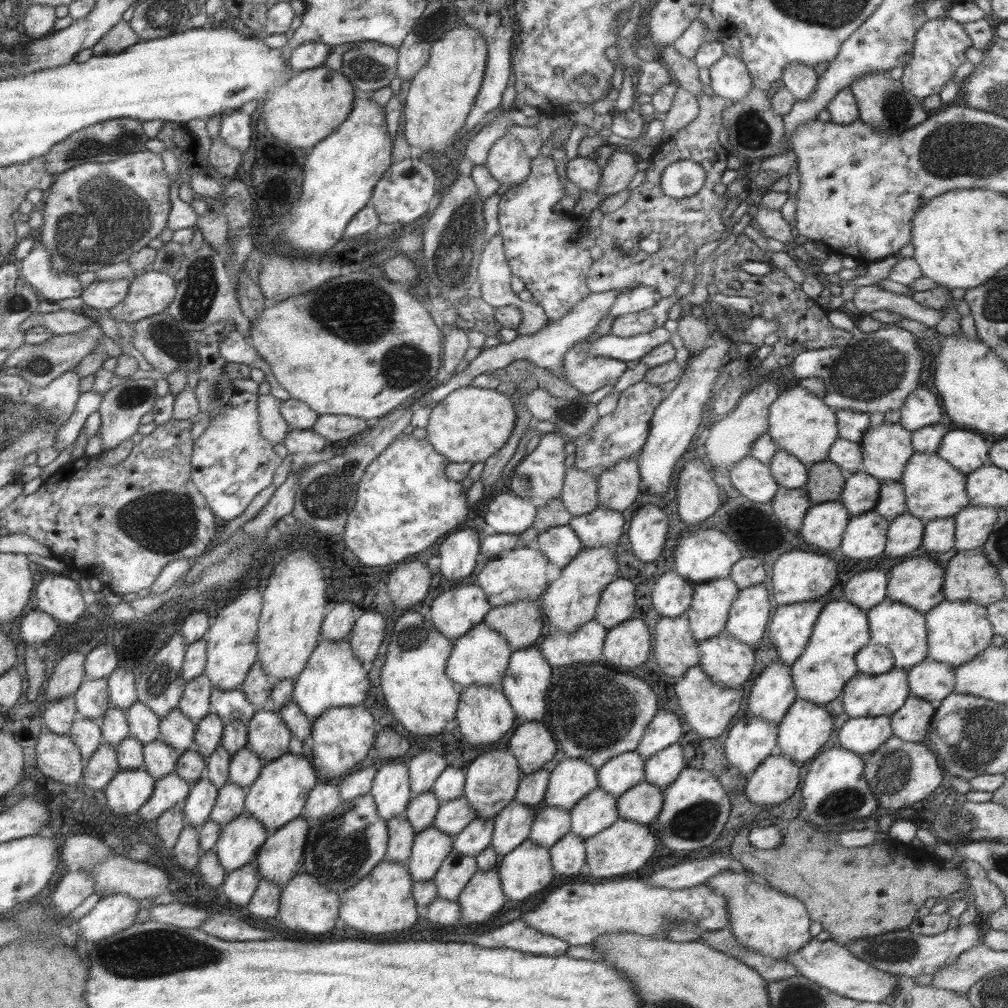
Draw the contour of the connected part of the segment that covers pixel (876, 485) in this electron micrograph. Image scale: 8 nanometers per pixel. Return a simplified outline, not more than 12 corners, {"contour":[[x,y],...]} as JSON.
{"contour":[[847,475],[840,500],[851,515],[875,510],[881,481]]}

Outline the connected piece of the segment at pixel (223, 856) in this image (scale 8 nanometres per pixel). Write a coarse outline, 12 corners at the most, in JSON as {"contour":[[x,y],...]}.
{"contour":[[245,810],[198,829],[229,873],[256,860],[270,831]]}

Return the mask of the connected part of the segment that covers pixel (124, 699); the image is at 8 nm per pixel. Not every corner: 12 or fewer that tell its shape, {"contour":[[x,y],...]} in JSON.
{"contour":[[132,670],[107,676],[112,707],[126,712],[138,701]]}

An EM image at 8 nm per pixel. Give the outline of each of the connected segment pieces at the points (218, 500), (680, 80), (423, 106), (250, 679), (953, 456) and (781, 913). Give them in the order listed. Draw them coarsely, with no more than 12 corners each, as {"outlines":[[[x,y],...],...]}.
{"outlines":[[[239,392],[194,440],[191,479],[238,518],[282,458],[258,393]],[[674,45],[660,58],[678,87],[694,96],[704,92],[694,59],[680,55]],[[462,21],[434,43],[405,98],[405,139],[451,146],[487,58]],[[260,661],[248,671],[241,691],[255,710],[268,710],[274,688]],[[947,432],[937,453],[967,475],[993,464],[982,433]],[[746,869],[705,885],[725,896],[741,945],[775,959],[810,939],[805,904]]]}

